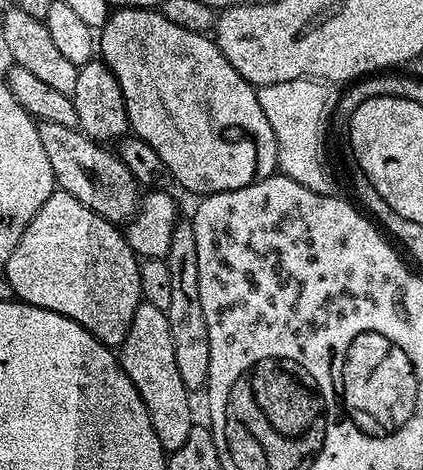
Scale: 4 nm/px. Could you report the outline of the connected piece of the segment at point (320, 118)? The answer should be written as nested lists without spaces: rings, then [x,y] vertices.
[[[294,80],[262,85],[258,94],[261,110],[265,110],[265,118],[269,118],[277,138],[278,171],[322,196],[332,195],[336,191],[335,180],[327,173],[323,139],[327,136],[327,123],[336,115],[340,89],[326,80]]]

